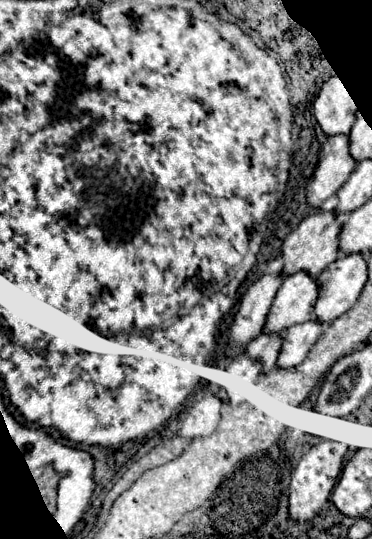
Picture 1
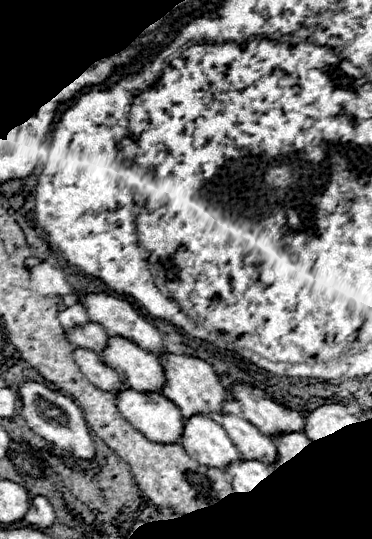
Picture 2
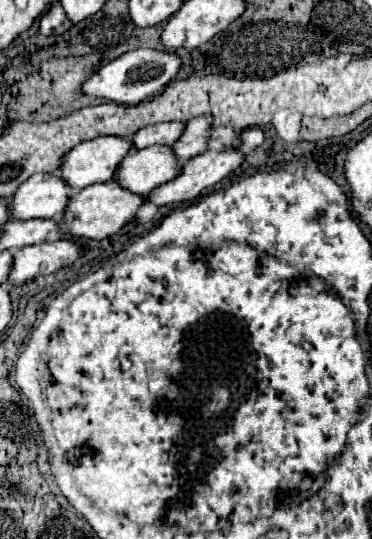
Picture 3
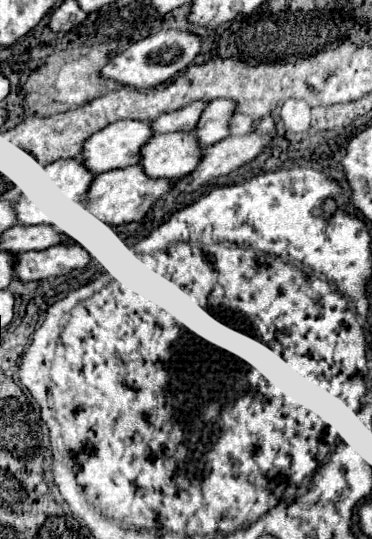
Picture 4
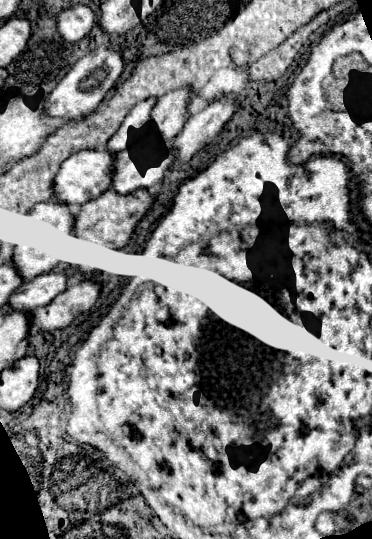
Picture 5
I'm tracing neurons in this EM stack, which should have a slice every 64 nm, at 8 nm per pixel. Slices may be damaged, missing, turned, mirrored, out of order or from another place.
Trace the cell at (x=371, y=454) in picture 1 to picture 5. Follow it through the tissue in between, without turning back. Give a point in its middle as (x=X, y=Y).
(x=75, y=23)

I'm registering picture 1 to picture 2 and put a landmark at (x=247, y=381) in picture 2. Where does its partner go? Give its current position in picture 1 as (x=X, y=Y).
(x=294, y=201)

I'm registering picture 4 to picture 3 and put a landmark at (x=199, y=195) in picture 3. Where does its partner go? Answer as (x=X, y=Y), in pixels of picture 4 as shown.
(x=204, y=189)

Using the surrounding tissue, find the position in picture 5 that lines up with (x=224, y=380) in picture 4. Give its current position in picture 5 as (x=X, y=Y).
(x=260, y=365)

